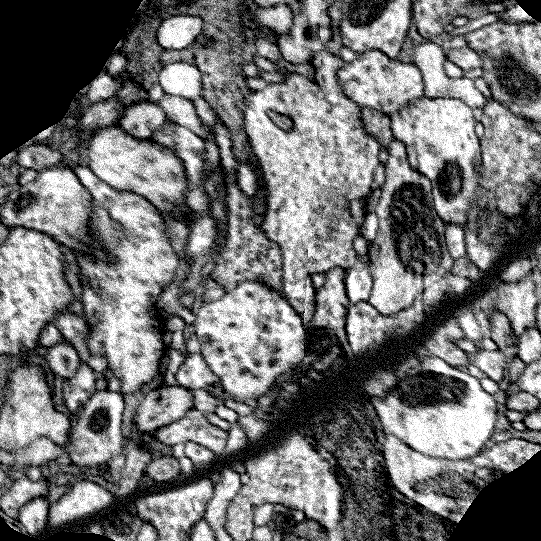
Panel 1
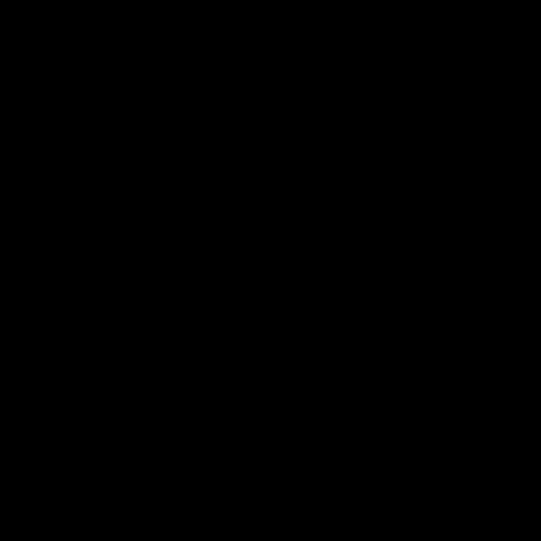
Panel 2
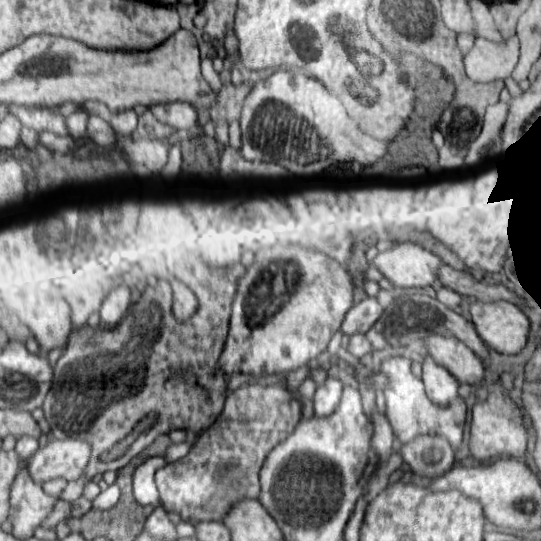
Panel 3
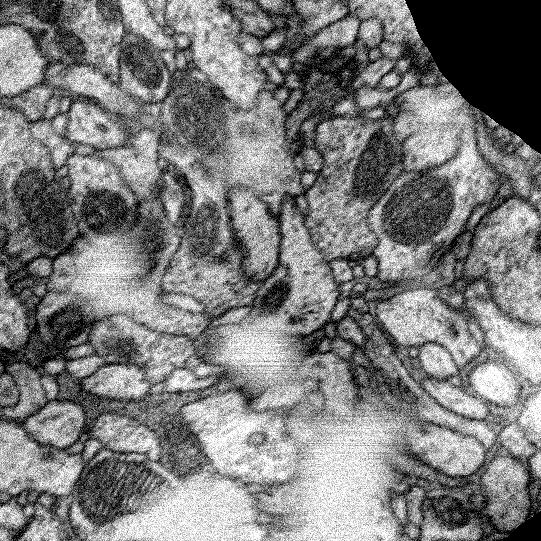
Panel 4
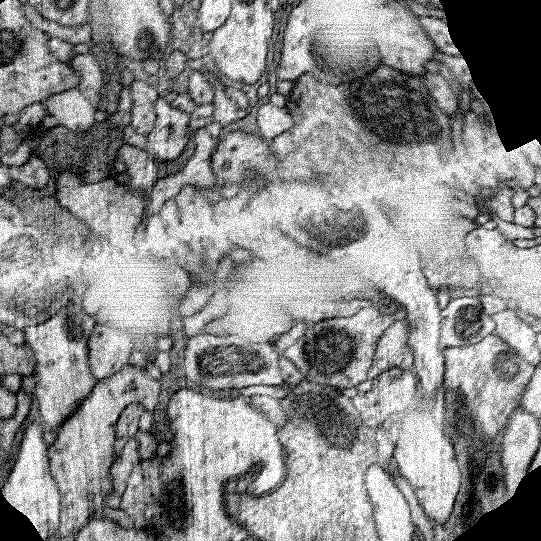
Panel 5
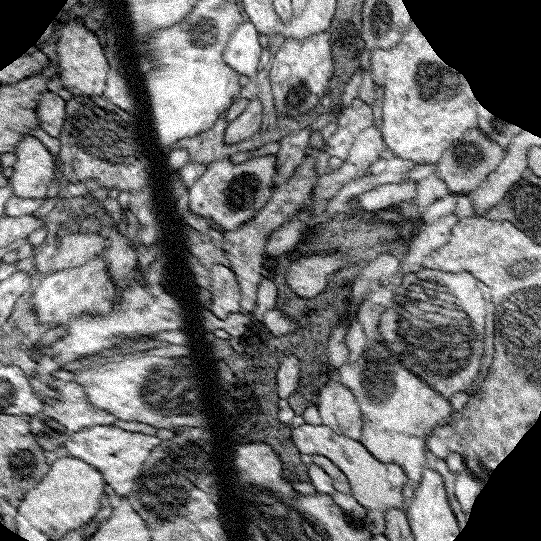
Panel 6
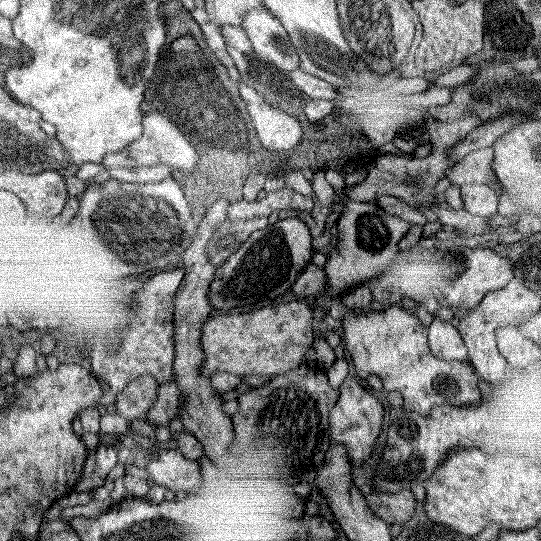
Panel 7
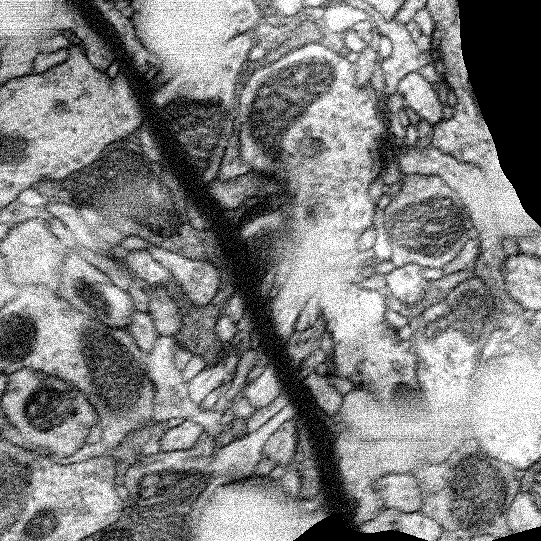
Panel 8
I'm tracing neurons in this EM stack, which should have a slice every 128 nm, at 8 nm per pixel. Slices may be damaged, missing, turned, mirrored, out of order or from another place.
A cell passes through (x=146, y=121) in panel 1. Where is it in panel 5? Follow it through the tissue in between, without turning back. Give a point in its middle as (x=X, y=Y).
(x=446, y=100)

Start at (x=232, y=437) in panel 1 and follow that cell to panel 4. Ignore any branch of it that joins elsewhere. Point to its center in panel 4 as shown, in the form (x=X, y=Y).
(x=296, y=296)

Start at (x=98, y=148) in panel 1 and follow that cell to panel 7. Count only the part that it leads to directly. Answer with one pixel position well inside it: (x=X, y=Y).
(x=359, y=524)

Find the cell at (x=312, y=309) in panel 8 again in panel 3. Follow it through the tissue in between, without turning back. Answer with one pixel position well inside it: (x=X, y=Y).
(x=359, y=345)

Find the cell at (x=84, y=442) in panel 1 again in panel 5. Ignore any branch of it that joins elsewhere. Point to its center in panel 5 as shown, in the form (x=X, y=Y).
(x=215, y=7)

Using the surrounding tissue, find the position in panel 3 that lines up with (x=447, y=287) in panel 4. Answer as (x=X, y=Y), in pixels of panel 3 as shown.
(x=399, y=464)

